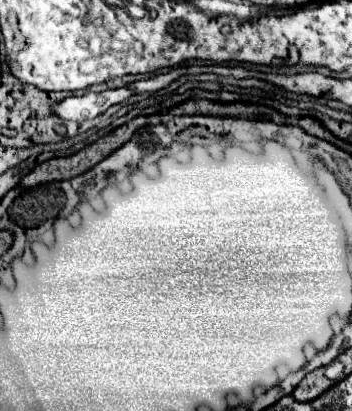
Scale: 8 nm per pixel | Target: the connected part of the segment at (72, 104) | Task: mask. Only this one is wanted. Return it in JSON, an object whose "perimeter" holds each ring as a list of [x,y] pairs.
{"perimeter":[[[87,92],[83,96],[69,96],[69,98],[53,104],[51,108],[53,108],[53,114],[63,120],[83,122],[83,120],[91,120],[91,118],[103,114],[113,104],[117,104],[117,102],[103,102],[103,92],[101,94]]]}

